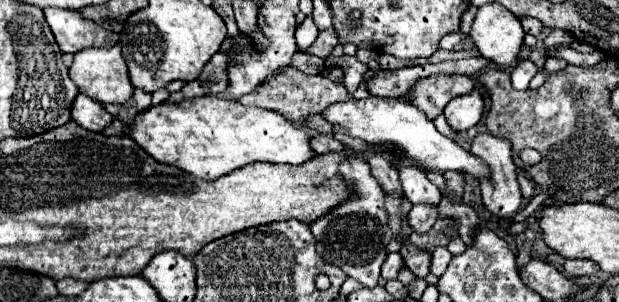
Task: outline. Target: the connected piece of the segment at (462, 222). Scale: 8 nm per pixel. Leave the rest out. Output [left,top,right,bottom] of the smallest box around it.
[438,196,478,246]

